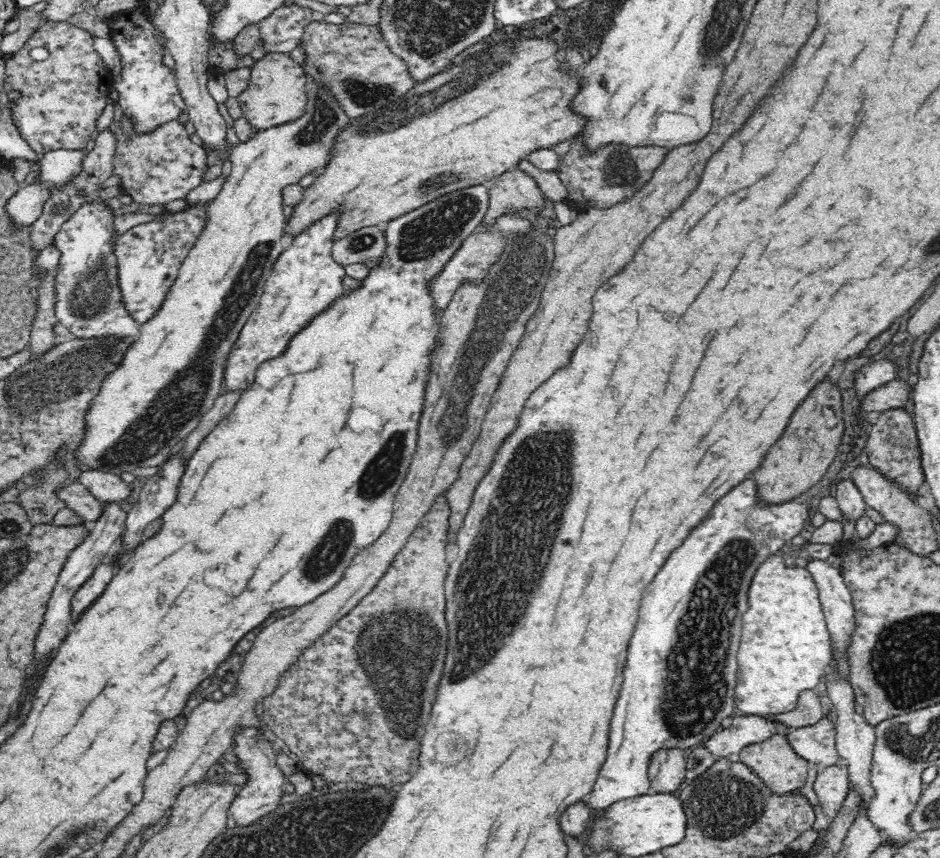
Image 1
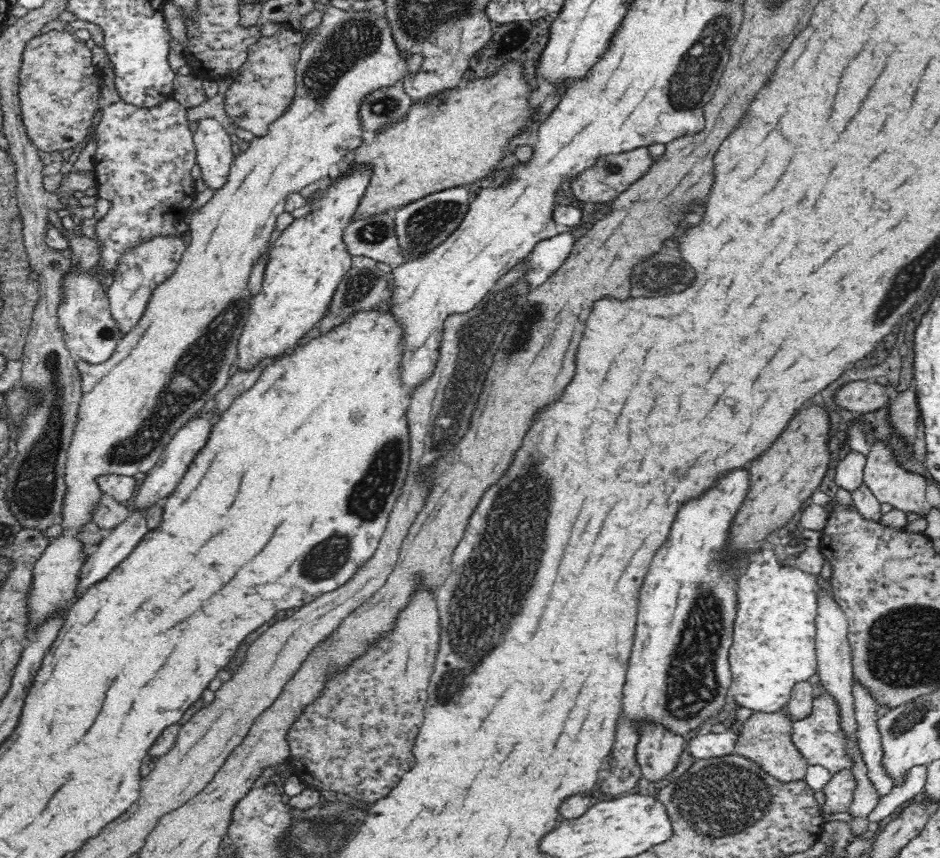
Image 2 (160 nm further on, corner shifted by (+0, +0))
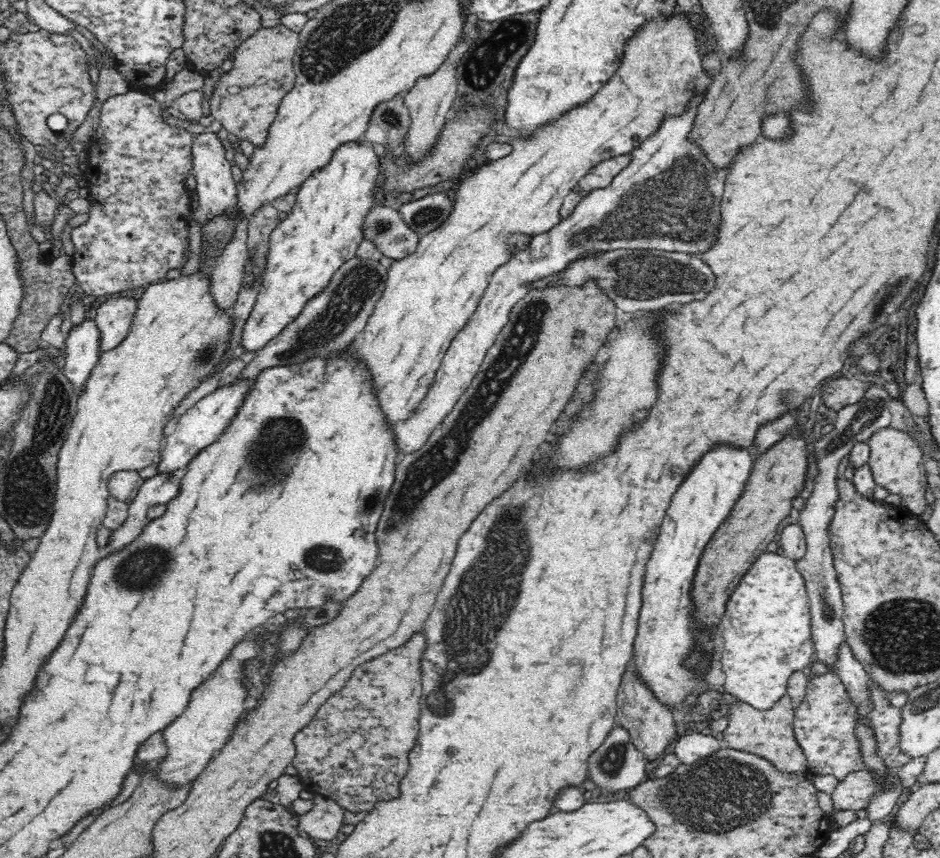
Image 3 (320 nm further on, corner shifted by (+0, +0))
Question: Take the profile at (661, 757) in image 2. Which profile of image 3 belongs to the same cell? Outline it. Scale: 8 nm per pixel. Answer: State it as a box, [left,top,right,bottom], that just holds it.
[616,660,676,763]

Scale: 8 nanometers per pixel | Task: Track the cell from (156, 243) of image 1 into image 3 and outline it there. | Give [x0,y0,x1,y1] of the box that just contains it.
[94,295,137,353]

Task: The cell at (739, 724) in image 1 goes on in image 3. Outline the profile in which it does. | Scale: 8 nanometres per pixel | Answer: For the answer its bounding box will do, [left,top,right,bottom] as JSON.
[673,731,726,765]

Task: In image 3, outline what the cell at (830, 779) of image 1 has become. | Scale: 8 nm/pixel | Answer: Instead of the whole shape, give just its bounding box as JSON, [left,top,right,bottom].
[831,770,904,812]

